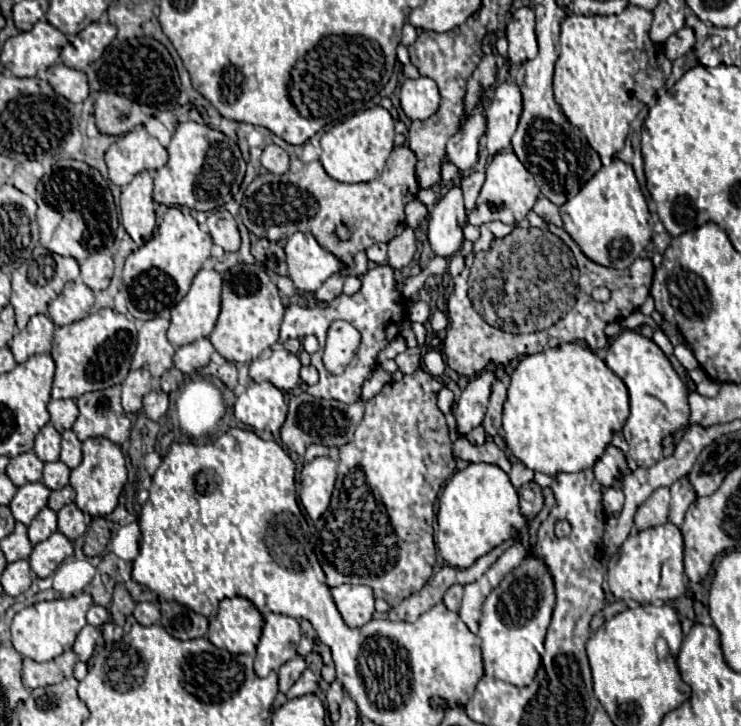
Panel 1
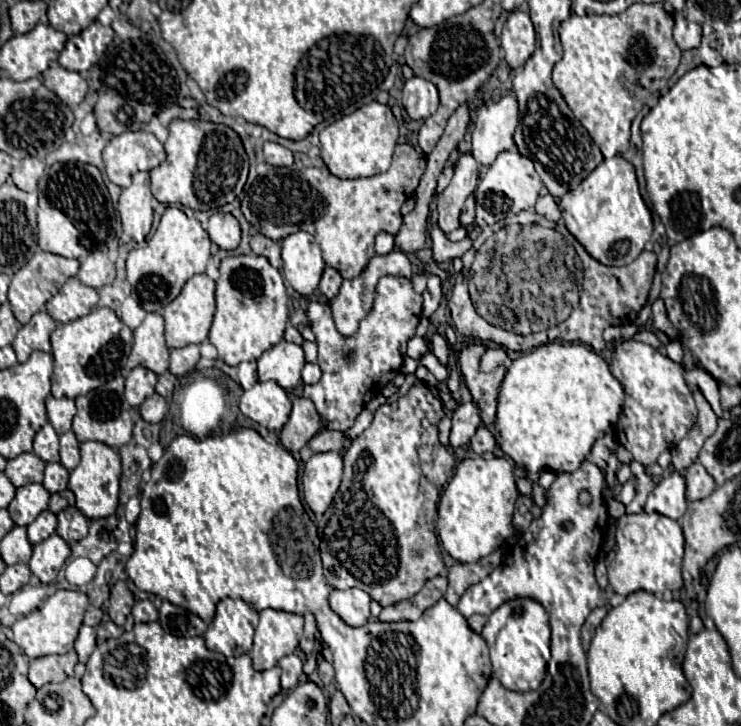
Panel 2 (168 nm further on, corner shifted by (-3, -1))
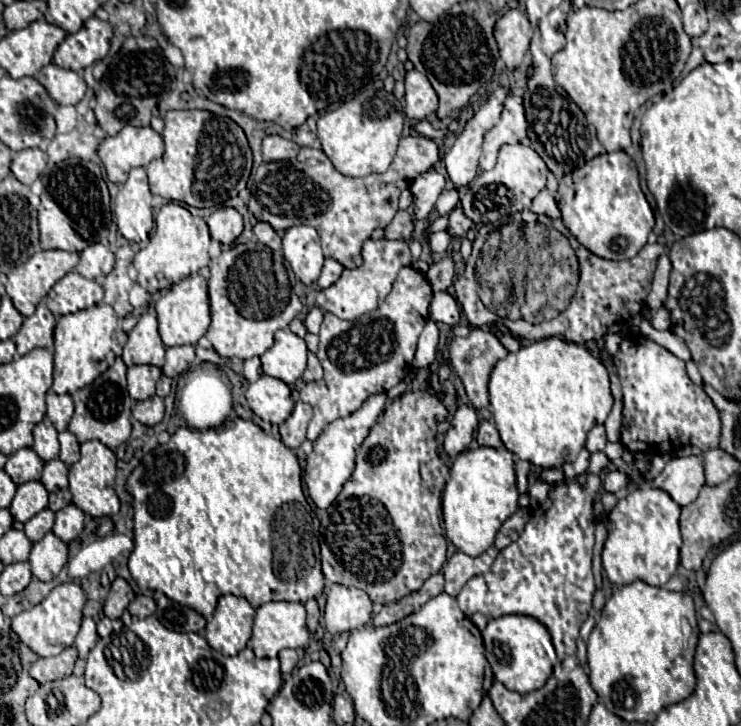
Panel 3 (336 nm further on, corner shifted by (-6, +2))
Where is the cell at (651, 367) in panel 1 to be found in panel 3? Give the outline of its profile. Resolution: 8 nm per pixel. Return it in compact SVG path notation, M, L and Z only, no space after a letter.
M642 334L626 336L616 352L622 384L622 444L630 452L672 452L678 444L698 446L702 452L718 446L720 418L708 394L692 384L686 366L672 352L656 346Z

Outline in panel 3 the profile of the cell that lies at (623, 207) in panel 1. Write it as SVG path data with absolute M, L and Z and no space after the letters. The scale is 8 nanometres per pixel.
M626 152L600 154L582 168L560 178L556 202L568 230L582 246L606 260L634 258L654 228L654 214L646 202L634 160Z

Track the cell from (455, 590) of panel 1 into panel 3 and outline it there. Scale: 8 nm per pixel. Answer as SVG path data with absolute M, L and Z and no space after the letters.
M492 546L488 548L482 556L478 558L472 558L472 556L466 556L464 552L456 552L448 564L442 568L442 574L446 578L446 592L450 596L458 596L458 592L462 590L462 586L474 578L474 576L480 576L480 574L486 574L490 570L490 566L494 564L496 556L500 552Z

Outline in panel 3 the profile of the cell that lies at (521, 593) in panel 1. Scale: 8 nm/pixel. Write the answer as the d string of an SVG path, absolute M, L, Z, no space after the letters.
M506 614L506 616L490 620L488 626L484 628L482 636L484 636L484 646L486 646L486 658L492 664L494 678L498 682L502 682L508 690L526 694L526 692L538 690L546 684L546 680L553 672L552 664L556 662L557 654L550 634L542 622L538 622L532 616Z

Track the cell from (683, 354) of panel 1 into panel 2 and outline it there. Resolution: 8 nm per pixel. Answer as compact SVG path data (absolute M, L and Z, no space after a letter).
M679 341L665 343L665 355L669 359L673 359L675 363L681 363L681 359L683 359L683 347L681 347L681 343Z

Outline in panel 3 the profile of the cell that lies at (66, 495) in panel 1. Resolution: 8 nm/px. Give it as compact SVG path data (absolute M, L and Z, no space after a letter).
M52 492L52 494L50 494L50 504L48 504L48 508L50 508L52 512L62 510L66 504L70 504L70 498L68 498L66 494L62 494L62 492Z

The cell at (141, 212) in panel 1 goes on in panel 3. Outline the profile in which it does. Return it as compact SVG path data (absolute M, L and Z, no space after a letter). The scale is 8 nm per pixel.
M132 168L126 184L122 184L116 196L118 230L126 240L138 244L148 242L148 232L154 226L152 218L152 192L148 188L148 176L144 168Z

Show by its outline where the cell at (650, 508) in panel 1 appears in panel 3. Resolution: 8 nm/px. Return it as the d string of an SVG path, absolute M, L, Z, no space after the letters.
M702 456L672 458L666 468L654 478L652 486L668 492L678 506L692 504L704 486Z

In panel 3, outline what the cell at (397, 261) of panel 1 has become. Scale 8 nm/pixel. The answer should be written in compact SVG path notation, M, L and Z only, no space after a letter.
M398 210L396 218L386 226L388 240L410 240L414 232L414 216L408 210Z

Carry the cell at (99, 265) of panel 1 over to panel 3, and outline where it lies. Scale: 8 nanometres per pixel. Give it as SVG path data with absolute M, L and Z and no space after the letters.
M92 244L86 250L80 252L80 262L76 266L76 272L84 278L100 278L110 274L114 268L114 254L104 244Z

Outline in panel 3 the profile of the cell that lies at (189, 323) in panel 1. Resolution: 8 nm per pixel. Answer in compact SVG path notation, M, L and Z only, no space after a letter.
M190 274L172 290L162 294L156 302L158 312L158 330L162 342L166 346L182 346L182 344L196 344L210 326L210 300L208 300L208 280L202 274Z

